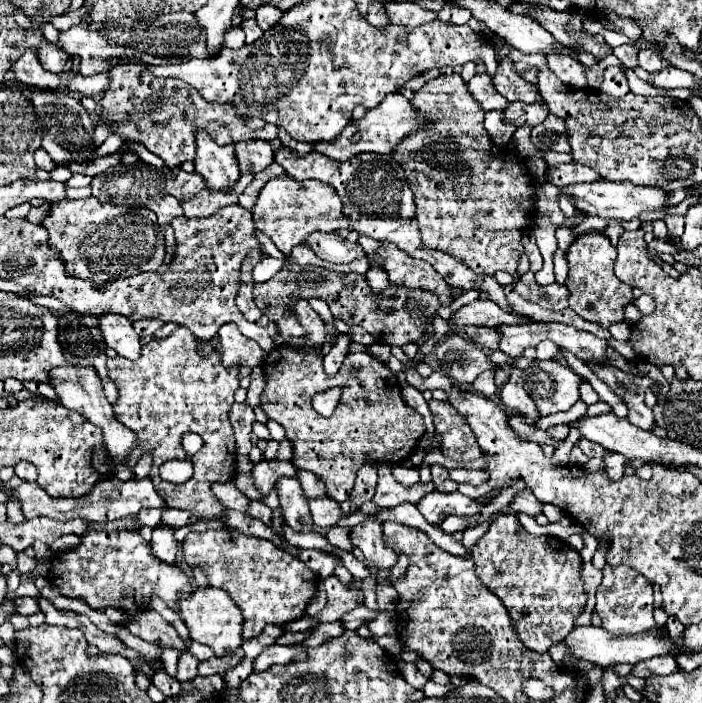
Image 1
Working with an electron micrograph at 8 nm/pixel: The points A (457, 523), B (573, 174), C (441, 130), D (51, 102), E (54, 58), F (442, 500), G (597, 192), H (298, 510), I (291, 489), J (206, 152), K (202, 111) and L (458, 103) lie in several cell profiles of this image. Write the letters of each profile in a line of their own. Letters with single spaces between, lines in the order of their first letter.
A
B
C L
D
E
F
G
H I
J
K

